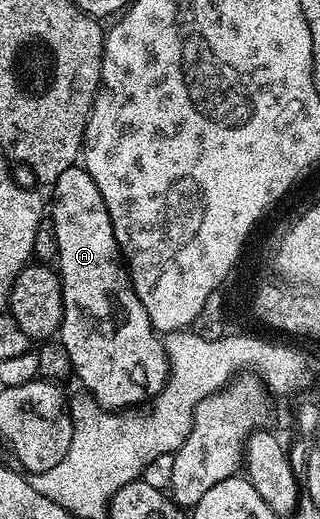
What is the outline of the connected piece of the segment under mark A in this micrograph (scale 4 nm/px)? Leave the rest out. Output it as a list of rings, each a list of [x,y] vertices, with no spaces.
[[[83,165],[66,168],[56,182],[51,183],[52,215],[50,221],[58,240],[58,273],[62,284],[64,319],[60,325],[58,342],[68,353],[67,365],[80,377],[83,389],[97,398],[109,410],[136,408],[164,392],[170,377],[170,354],[160,343],[161,335],[152,328],[142,300],[132,289],[127,265],[122,261],[120,245],[110,224],[110,212],[106,212],[106,200],[98,192],[98,184],[88,175]]]

